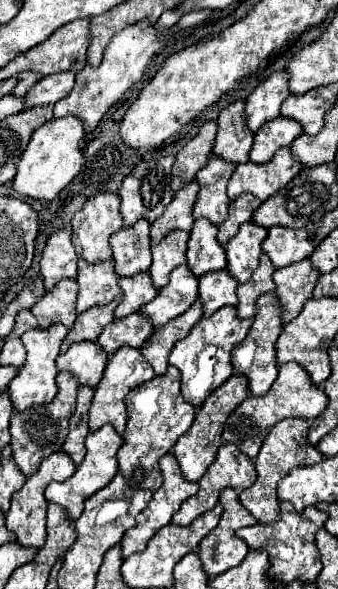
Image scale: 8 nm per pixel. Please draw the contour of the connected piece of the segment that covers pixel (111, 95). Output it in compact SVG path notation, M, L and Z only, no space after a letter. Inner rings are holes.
M137 22L135 26L129 26L121 32L117 32L111 42L109 48L105 48L103 54L103 62L98 67L91 67L88 64L77 74L77 82L75 88L71 90L71 96L59 100L55 104L55 118L61 116L77 116L81 118L85 132L91 134L97 124L101 122L101 118L105 116L105 112L135 84L141 80L145 66L149 64L149 60L165 46L167 38L165 38L167 30L155 30L155 26L147 24L147 22Z

